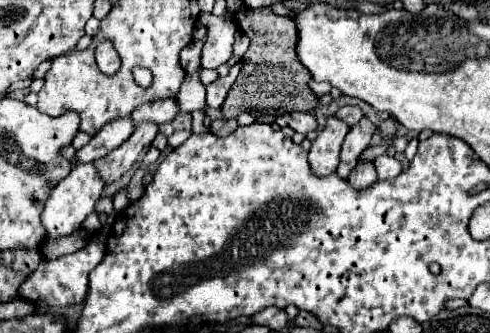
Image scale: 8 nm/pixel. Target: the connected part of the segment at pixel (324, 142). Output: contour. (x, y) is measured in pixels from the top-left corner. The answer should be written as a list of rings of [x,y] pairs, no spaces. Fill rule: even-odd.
[[[331,117],[327,121],[327,127],[313,141],[313,145],[309,149],[309,163],[317,177],[327,177],[327,175],[335,173],[335,169],[339,165],[341,145],[343,145],[347,131],[349,131],[347,123]]]

